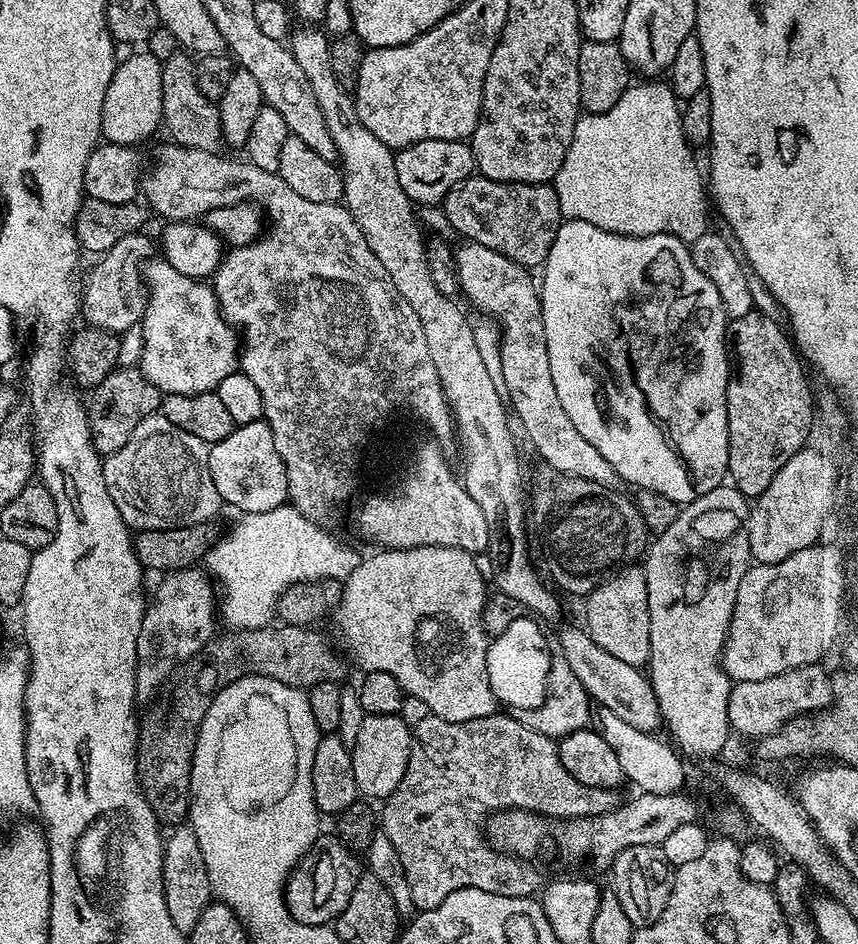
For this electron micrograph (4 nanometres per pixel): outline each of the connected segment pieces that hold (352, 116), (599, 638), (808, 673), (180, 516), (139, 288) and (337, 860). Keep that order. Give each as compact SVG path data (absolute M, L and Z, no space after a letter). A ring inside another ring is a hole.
M300 26L291 33L290 47L298 66L302 66L302 74L306 74L306 82L310 82L310 90L314 90L314 98L318 102L318 110L322 110L322 118L326 118L326 130L330 130L330 138L334 138L339 167L344 177L344 199L348 212L358 222L358 230L366 238L370 250L374 250L374 258L386 266L386 274L390 274L390 282L398 286L398 294L410 302L414 314L418 314L418 322L422 322L422 334L426 334L426 347L430 350L430 358L434 362L434 370L438 370L438 378L442 382L444 394L458 394L460 404L470 408L480 402L490 402L492 392L498 387L494 378L490 378L486 365L482 363L482 353L474 342L473 321L464 317L462 309L451 296L441 294L434 286L434 278L430 278L430 262L426 262L426 236L420 233L421 221L417 209L409 200L406 190L398 183L398 170L393 149L387 148L366 126L362 126L362 118L358 118L356 101L353 93L344 88L334 78L334 70L330 67L329 37L319 27Z
M640 566L623 568L612 574L617 576L609 575L605 584L598 585L585 598L583 623L590 638L607 654L614 655L619 661L644 666L647 665L650 654L650 610L646 594L646 574Z
M807 664L774 678L762 678L762 682L733 683L728 707L729 729L740 736L775 736L795 716L827 709L832 703L833 677L822 669L820 664Z
M147 416L138 422L134 434L130 434L130 442L126 442L122 450L103 457L106 490L110 490L110 498L114 498L129 529L170 530L215 521L215 516L222 509L222 501L218 486L214 486L214 478L210 474L208 450L209 445L204 444L202 438L194 438L194 434L178 430L178 426L174 426L174 422L169 422L165 416Z
M143 231L130 234L99 257L100 265L92 272L92 288L85 287L82 292L82 316L91 327L123 334L143 321L146 285L142 266L153 255L152 244L144 235Z
M321 834L288 875L288 884L284 887L284 900L294 919L304 924L331 925L342 914L342 910L346 910L346 902L350 902L350 894L354 894L354 886L360 881L362 864L356 860L359 860L357 853L348 849L335 835Z

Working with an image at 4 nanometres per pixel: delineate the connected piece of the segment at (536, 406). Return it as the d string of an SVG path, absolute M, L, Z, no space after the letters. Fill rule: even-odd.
M471 242L461 243L461 248L455 249L456 272L460 276L461 293L476 308L481 308L485 317L491 318L500 330L500 361L502 362L502 388L506 393L507 403L511 411L520 419L524 432L528 435L530 443L536 447L536 452L541 456L547 467L558 470L562 474L570 474L574 478L586 478L590 482L607 484L617 483L618 477L614 466L578 434L574 422L570 422L566 410L562 410L562 402L558 398L558 390L554 390L554 377L550 375L550 354L546 350L546 330L542 318L542 306L540 305L540 289L537 281L532 281L533 273L524 268L518 262L498 254L498 250L490 250L481 244Z

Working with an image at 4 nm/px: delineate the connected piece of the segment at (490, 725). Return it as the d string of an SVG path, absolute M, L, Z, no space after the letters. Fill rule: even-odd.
M428 714L424 720L418 721L414 726L414 739L412 741L412 753L409 758L409 765L406 766L406 774L402 777L402 782L398 783L398 788L390 793L383 801L384 816L382 812L382 830L390 842L394 842L394 850L398 850L398 858L402 862L402 870L406 874L406 882L410 882L410 898L413 909L425 912L434 910L434 906L442 906L454 890L463 888L477 888L486 890L490 894L502 894L503 896L530 896L535 897L541 891L542 879L540 872L535 868L535 863L521 860L519 856L510 856L498 848L492 847L486 835L486 825L488 817L495 812L503 812L506 808L521 808L527 812L538 812L541 816L547 816L554 820L577 820L579 816L601 816L607 812L612 812L618 807L617 793L611 788L599 788L598 786L582 786L566 766L562 766L562 758L557 741L546 734L538 734L530 726L524 724L523 719L512 716L500 716L493 714L474 718L466 722L446 722L442 718Z

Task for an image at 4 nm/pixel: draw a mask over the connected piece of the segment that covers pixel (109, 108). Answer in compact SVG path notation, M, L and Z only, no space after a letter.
M136 50L117 63L102 108L101 137L110 144L139 145L159 129L162 110L162 62L146 50Z

